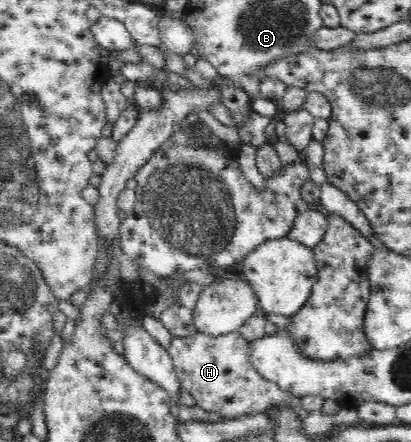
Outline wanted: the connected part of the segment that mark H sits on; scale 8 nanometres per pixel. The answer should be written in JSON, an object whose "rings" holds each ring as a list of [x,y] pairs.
{"rings":[[[239,331],[213,337],[203,333],[189,336],[172,336],[167,350],[172,356],[177,380],[195,399],[195,405],[215,412],[224,419],[244,417],[245,414],[270,413],[279,416],[283,409],[302,417],[302,397],[281,390],[277,384],[263,379],[247,361],[246,338]]]}

